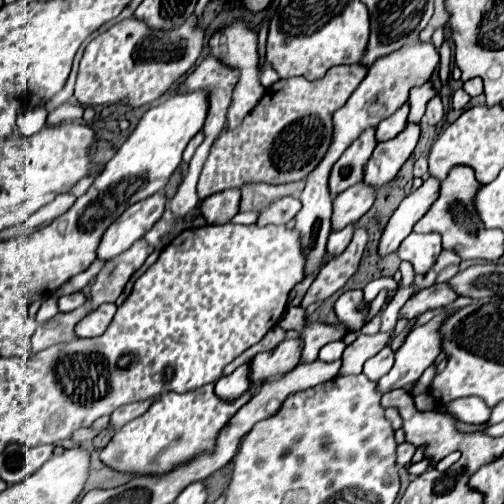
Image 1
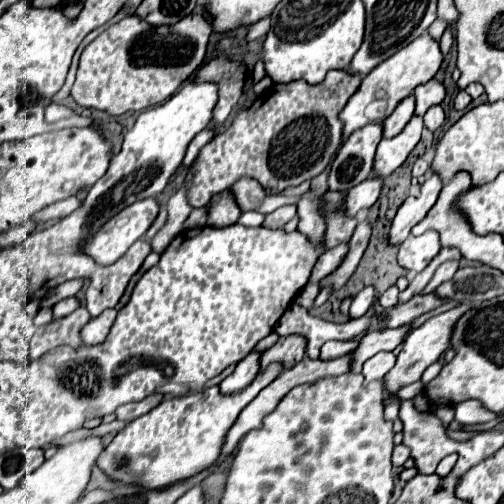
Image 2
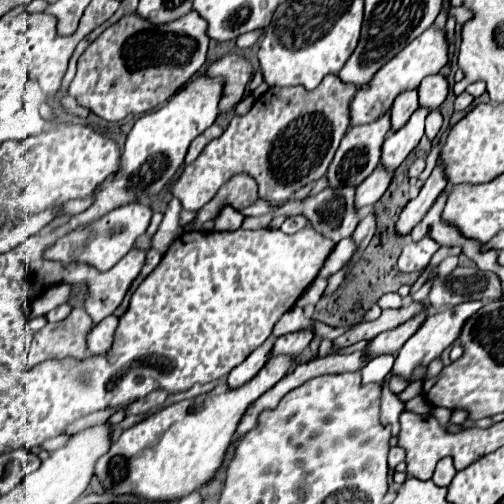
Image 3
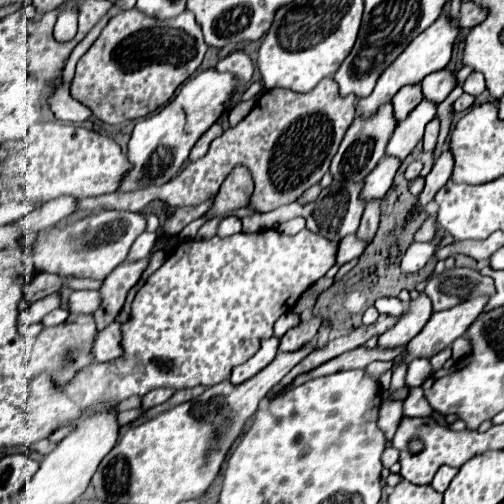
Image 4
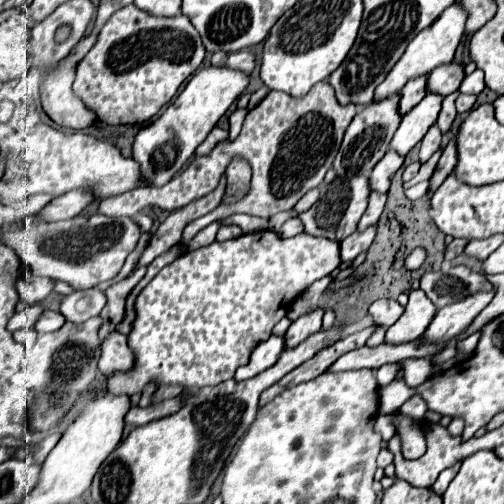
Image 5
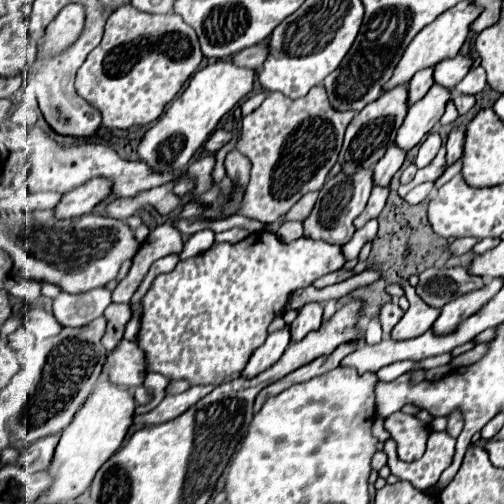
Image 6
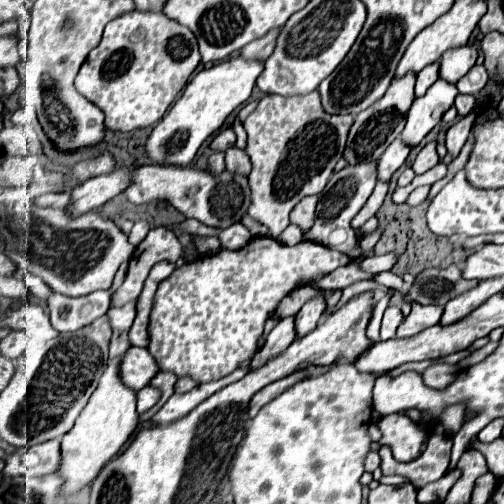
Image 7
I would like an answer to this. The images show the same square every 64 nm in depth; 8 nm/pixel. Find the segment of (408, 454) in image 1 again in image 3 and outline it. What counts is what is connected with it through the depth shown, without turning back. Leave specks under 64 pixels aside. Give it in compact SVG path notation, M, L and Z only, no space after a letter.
M394 446L390 448L390 454L388 454L388 466L394 470L400 462L404 462L404 458L406 458L406 450L400 446Z

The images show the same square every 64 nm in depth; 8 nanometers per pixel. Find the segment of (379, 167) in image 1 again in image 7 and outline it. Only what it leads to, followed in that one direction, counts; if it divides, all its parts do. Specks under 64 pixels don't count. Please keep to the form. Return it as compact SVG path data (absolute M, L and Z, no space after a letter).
M436 80L420 100L414 100L400 140L410 148L420 144L422 138L442 120L442 114L454 104L456 94L456 86Z

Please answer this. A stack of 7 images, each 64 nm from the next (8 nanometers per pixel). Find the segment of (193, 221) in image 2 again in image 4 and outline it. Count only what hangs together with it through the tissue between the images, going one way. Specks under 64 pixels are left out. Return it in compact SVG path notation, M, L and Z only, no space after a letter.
M236 168L230 172L230 176L220 186L220 192L216 194L210 210L206 212L208 218L222 218L226 214L234 214L238 208L250 204L250 196L254 192L252 176L246 168Z

